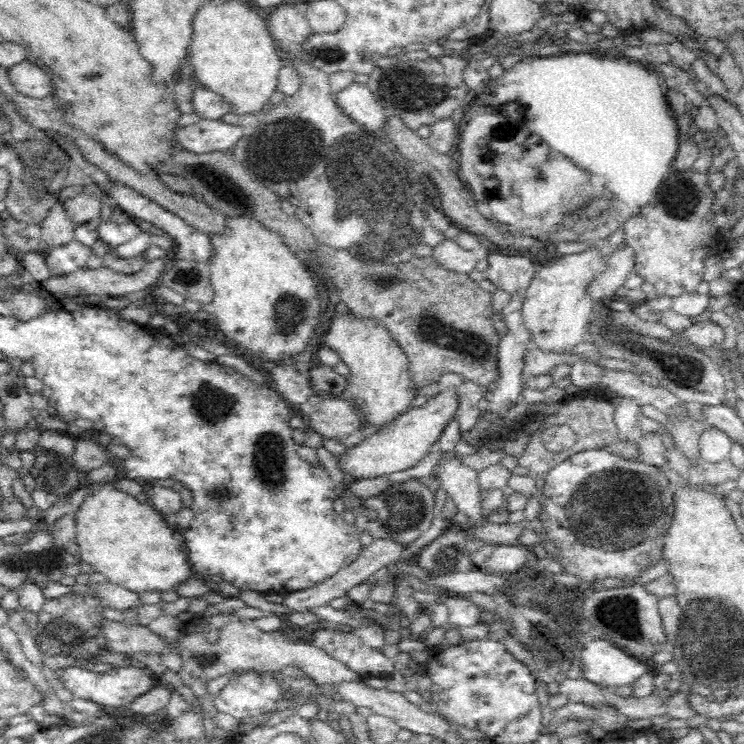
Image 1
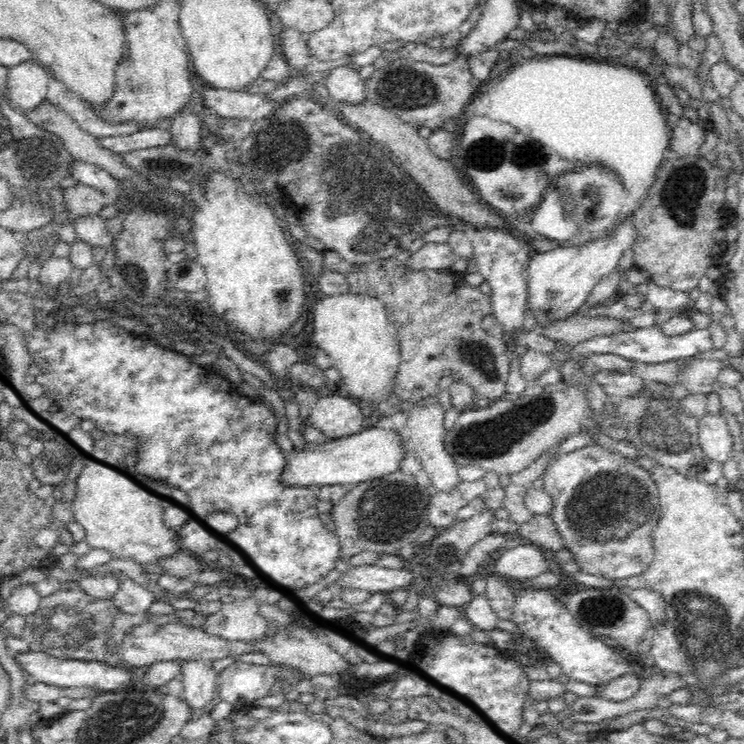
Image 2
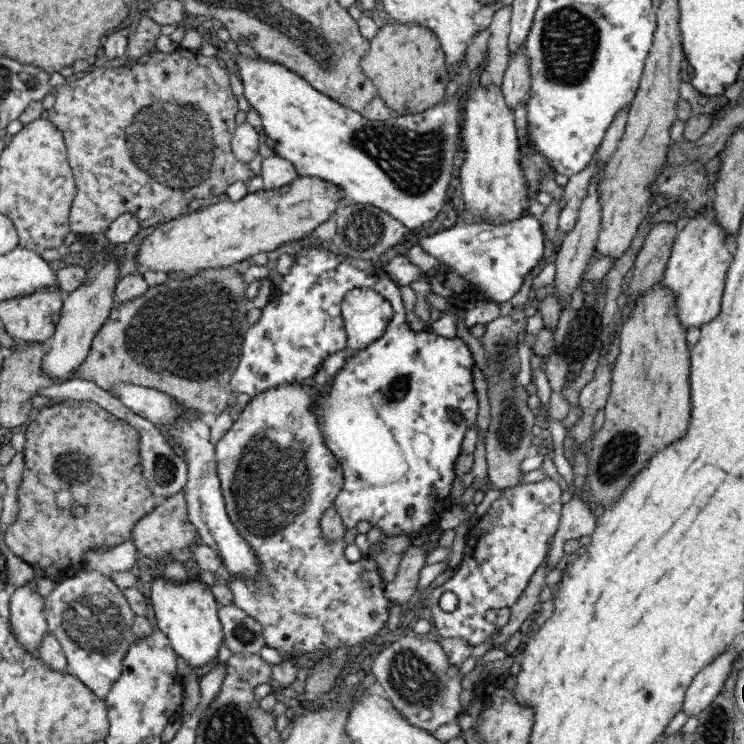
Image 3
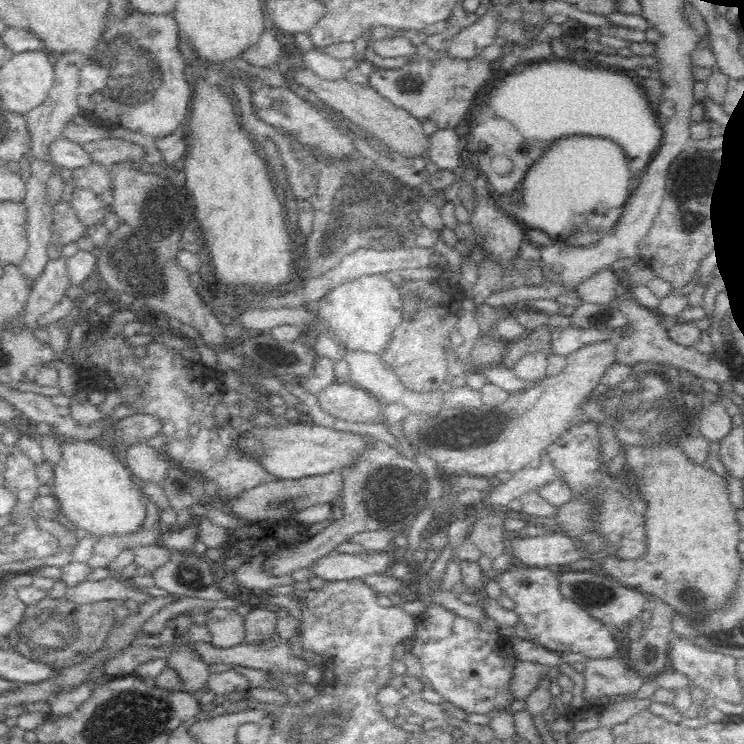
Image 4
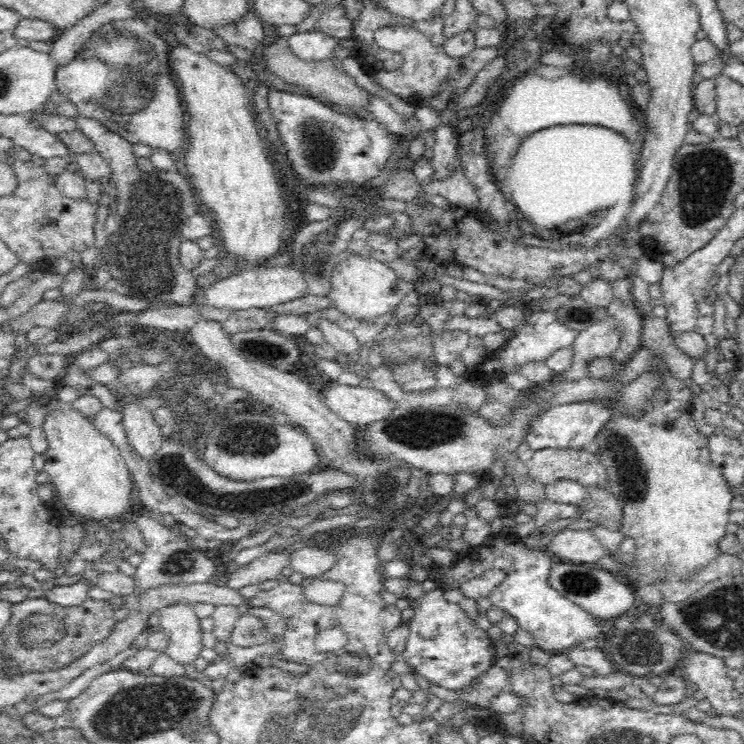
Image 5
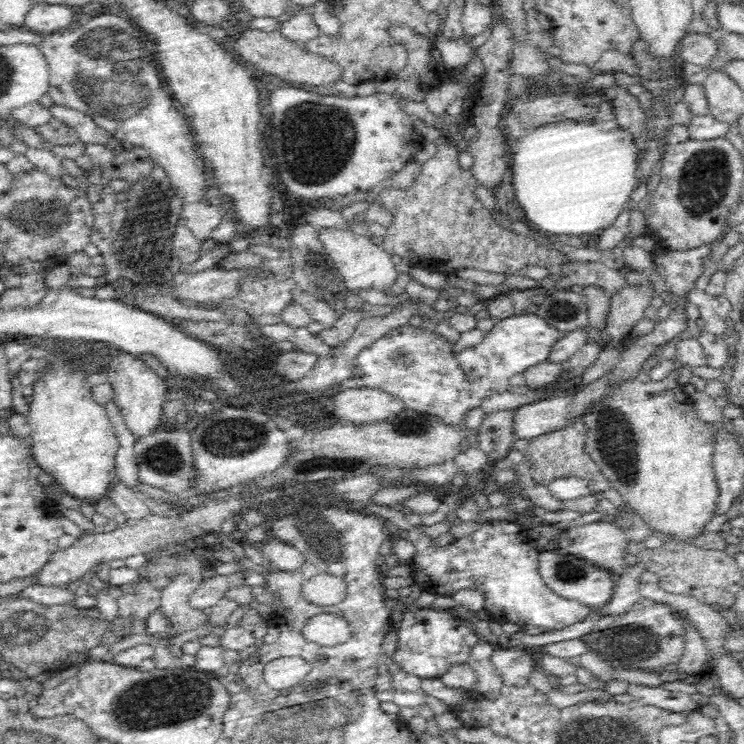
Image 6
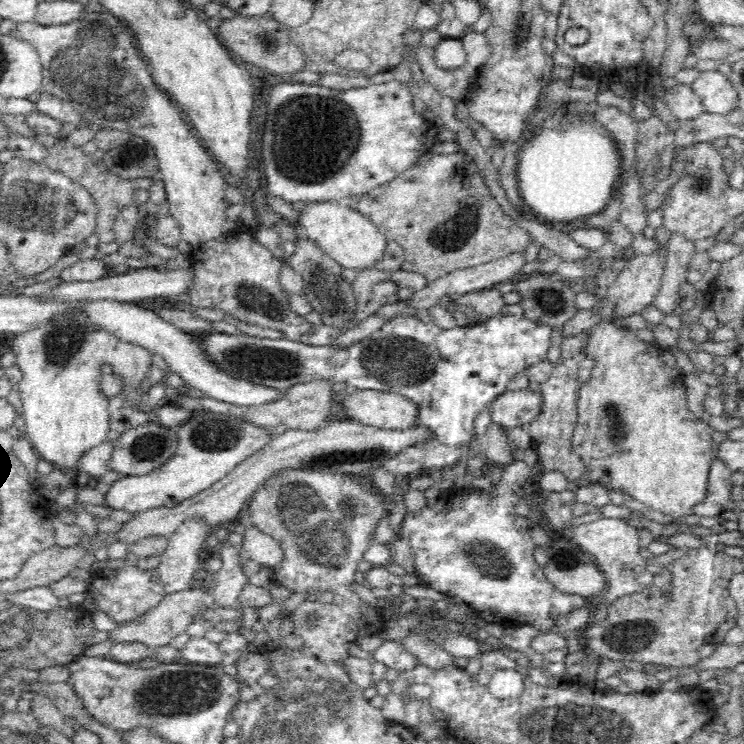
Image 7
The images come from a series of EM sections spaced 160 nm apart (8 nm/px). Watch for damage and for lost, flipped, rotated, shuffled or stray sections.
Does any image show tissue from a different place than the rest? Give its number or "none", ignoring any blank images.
3

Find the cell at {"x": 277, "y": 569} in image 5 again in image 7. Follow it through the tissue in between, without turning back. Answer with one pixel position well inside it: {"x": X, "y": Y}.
{"x": 159, "y": 627}

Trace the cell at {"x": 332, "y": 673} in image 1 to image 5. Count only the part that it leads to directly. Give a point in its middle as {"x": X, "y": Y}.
{"x": 225, "y": 617}

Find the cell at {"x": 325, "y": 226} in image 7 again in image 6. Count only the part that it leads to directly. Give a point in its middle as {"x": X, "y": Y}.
{"x": 363, "y": 263}

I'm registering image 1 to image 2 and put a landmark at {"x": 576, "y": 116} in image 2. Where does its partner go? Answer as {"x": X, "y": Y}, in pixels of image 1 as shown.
{"x": 577, "y": 114}

